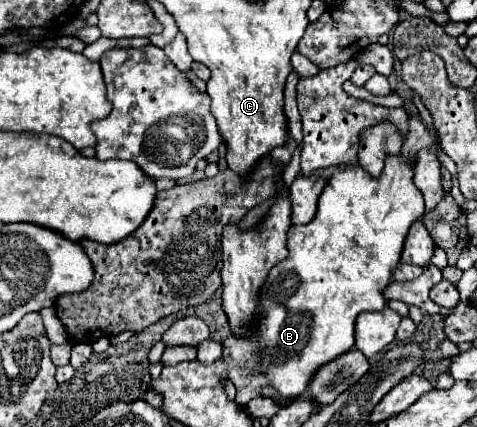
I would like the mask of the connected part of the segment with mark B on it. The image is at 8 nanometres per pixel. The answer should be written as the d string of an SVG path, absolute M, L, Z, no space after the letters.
M389 155L383 173L377 179L361 167L333 173L319 197L315 219L309 225L293 225L287 233L289 255L269 271L269 277L259 291L259 319L251 325L255 329L249 329L247 335L231 333L221 343L227 375L237 387L237 405L247 405L253 397L261 397L261 391L267 385L283 399L299 397L307 391L319 367L355 347L355 319L363 311L381 311L387 305L383 289L391 283L391 271L399 263L411 223L417 221L423 211L423 195L413 185L413 165L405 163L399 155Z

